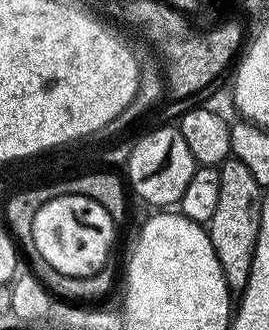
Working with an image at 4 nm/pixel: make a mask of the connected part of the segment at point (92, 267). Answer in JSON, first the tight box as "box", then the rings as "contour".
{"box":[32,194,116,279],"contour":[[[53,194],[34,213],[34,225],[32,226],[32,240],[36,246],[35,254],[46,261],[48,267],[53,267],[60,275],[69,275],[75,279],[85,279],[94,273],[105,270],[109,266],[108,254],[112,251],[112,238],[116,235],[114,217],[106,213],[98,201],[94,201],[85,195]]]}

